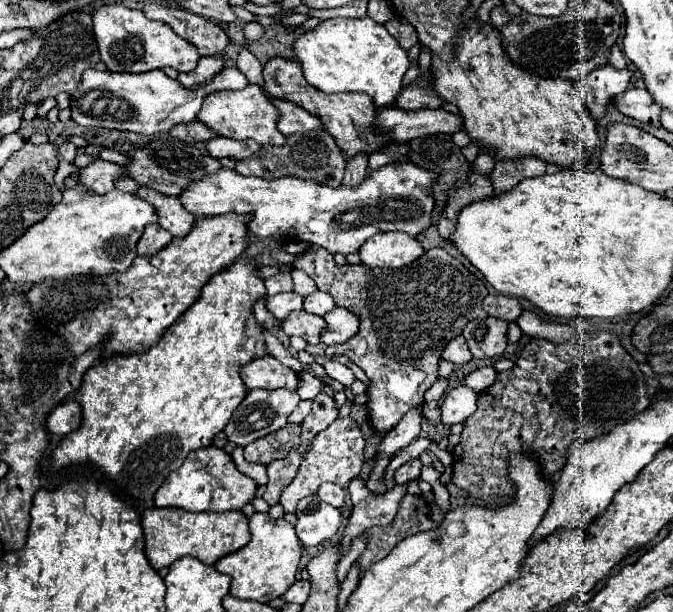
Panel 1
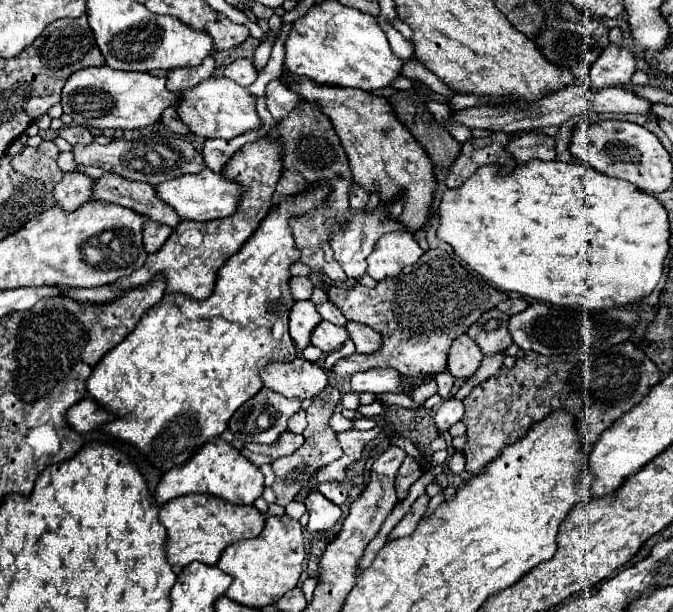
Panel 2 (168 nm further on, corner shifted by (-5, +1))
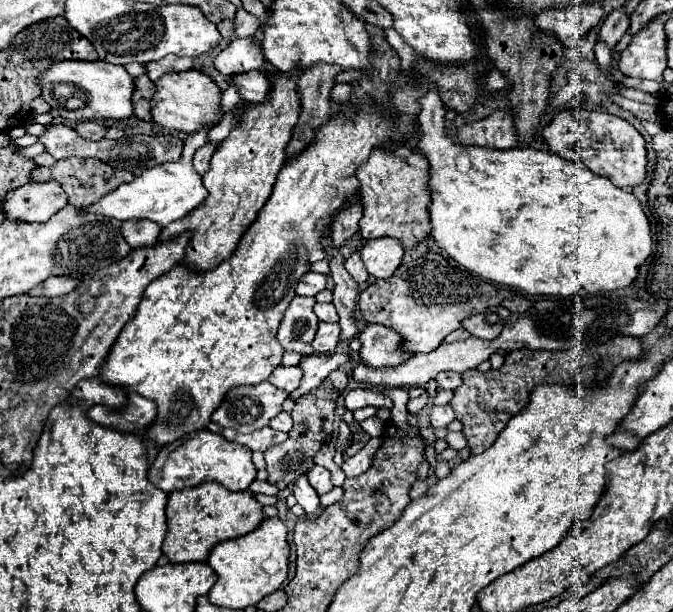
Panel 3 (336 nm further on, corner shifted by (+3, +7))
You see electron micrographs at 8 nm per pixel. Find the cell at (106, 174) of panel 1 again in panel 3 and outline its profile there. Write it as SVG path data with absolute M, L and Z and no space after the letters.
M27 182L1 200L5 220L11 222L47 222L65 206L67 196L57 182Z

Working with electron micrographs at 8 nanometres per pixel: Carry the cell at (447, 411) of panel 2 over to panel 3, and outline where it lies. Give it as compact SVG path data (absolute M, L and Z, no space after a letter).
M449 404L447 406L433 406L431 414L429 414L429 420L431 420L433 428L445 428L449 422L455 420L455 412Z

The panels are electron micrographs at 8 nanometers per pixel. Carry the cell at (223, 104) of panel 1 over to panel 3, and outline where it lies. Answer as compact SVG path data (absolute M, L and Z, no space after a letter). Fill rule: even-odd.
M197 70L169 72L169 74L161 76L161 80L157 80L155 86L157 86L157 90L151 100L151 116L159 126L193 134L201 126L207 126L207 124L219 120L221 90L203 72L197 72ZM215 108L217 108L217 116L215 116Z

